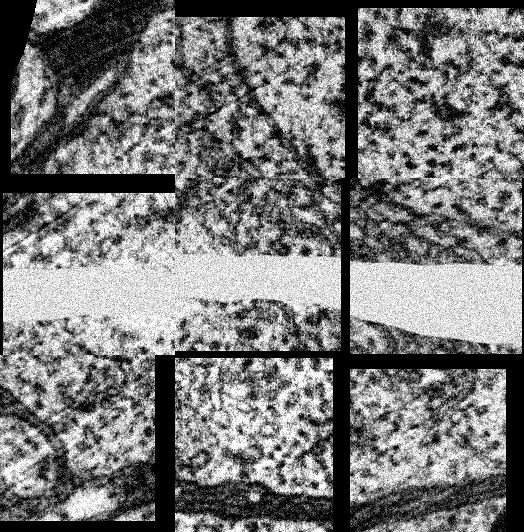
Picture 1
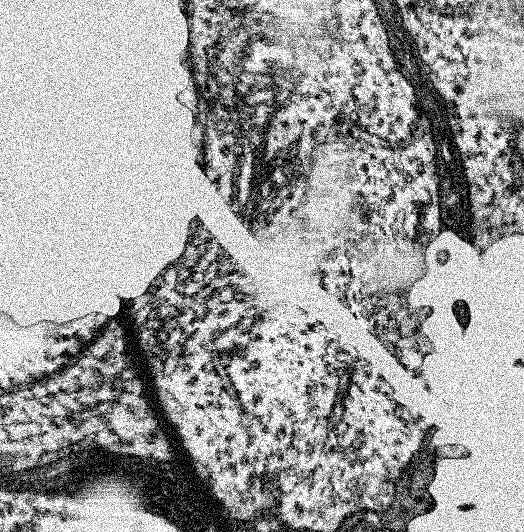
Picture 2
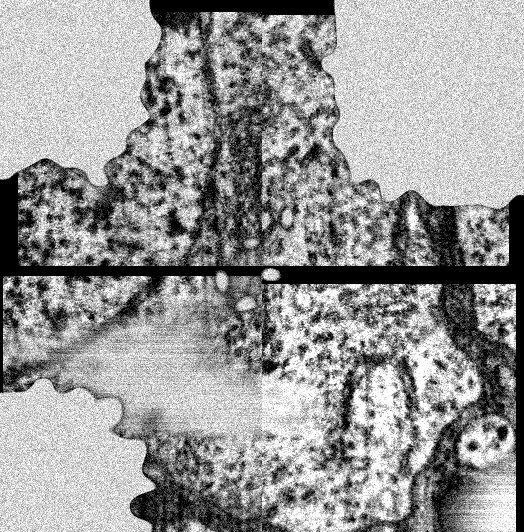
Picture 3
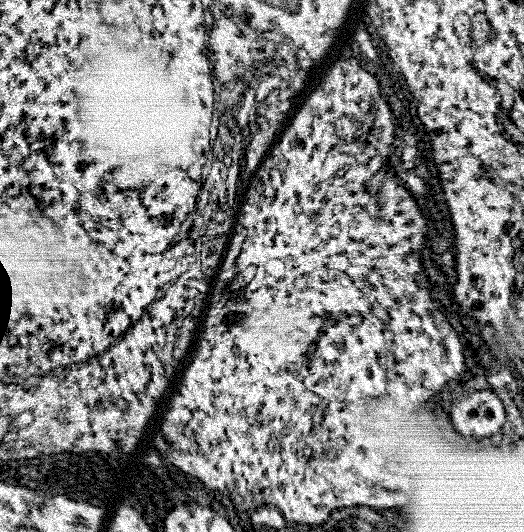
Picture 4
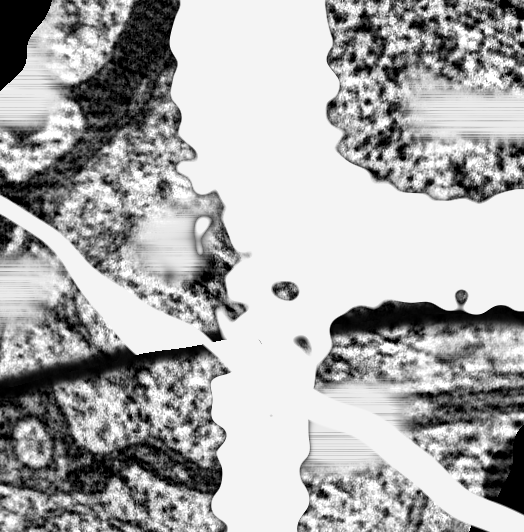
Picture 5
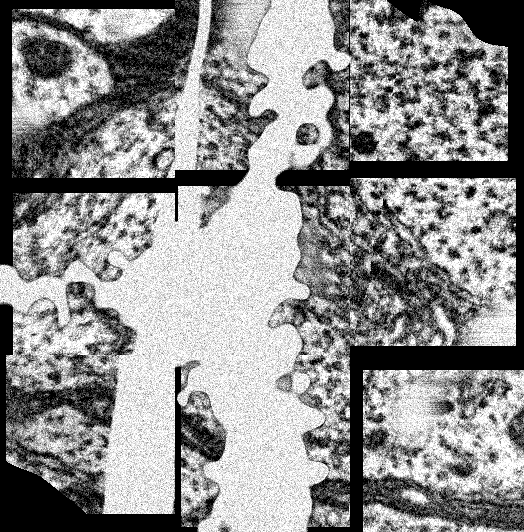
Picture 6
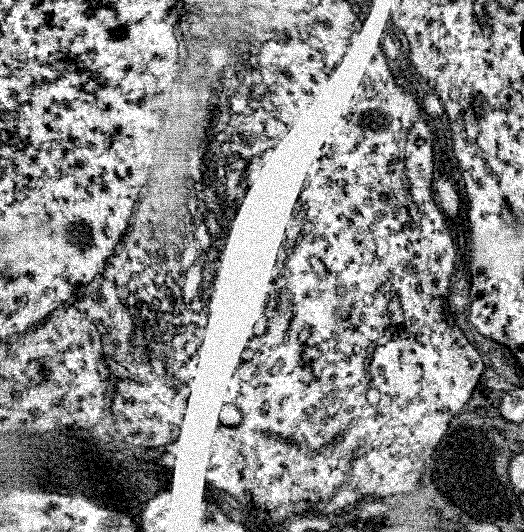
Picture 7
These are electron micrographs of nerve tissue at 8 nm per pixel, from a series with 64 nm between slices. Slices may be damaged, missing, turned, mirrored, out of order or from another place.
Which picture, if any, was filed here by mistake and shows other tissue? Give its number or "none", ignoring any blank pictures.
none

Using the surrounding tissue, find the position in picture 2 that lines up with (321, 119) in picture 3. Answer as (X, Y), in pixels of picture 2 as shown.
(344, 94)

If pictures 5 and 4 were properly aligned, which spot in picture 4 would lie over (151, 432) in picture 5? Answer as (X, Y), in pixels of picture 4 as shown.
(410, 287)

